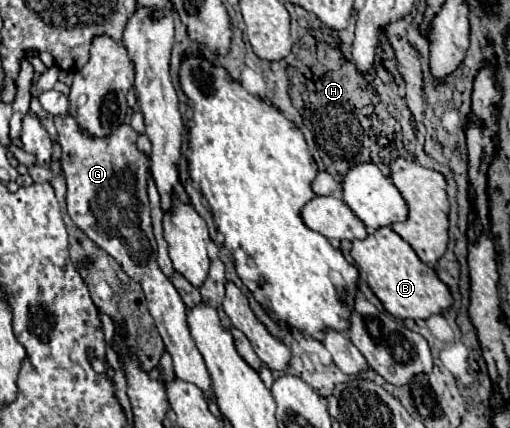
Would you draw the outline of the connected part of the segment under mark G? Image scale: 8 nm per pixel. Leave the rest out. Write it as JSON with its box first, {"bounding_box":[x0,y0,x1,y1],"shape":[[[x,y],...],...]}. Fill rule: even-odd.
{"bounding_box":[54,114,212,400],"shape":[[[72,114],[54,116],[54,124],[58,130],[58,142],[62,146],[62,170],[68,184],[66,206],[72,222],[142,286],[148,300],[148,310],[156,322],[166,350],[172,356],[176,376],[202,388],[204,396],[210,400],[212,378],[206,370],[202,354],[196,348],[196,342],[190,336],[186,322],[188,308],[158,266],[158,248],[152,234],[150,202],[146,192],[150,162],[148,156],[136,148],[138,134],[132,130],[132,126],[120,124],[108,136],[90,136],[78,126]]]}

